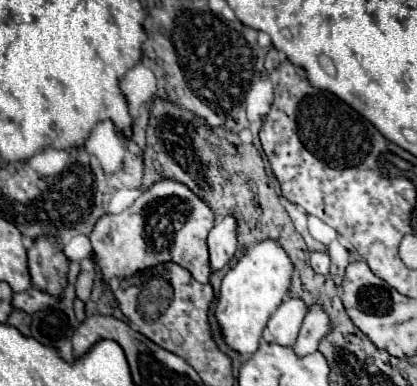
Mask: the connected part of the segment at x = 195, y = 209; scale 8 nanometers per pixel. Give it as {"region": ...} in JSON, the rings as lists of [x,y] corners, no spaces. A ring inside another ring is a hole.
{"region":[[[160,179],[160,183],[154,183],[150,189],[146,189],[126,211],[118,215],[102,215],[98,219],[94,231],[90,233],[94,259],[104,275],[104,281],[110,281],[112,277],[124,279],[134,275],[140,269],[174,261],[182,265],[184,269],[188,269],[196,281],[208,283],[210,261],[208,261],[206,237],[208,237],[208,231],[214,227],[214,221],[216,221],[214,211],[198,195],[194,195],[188,187],[184,187],[184,183],[176,183],[174,179]]]}

